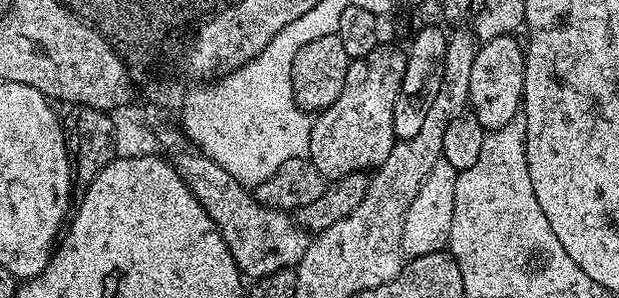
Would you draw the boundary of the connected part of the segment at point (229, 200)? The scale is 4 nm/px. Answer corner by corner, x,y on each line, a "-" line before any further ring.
184,150
177,156
180,157
174,160
176,172
182,182
186,182
190,194
198,198
202,210
210,214
210,222
218,226
222,242
226,242
241,277
249,281
261,280
266,278
266,274
274,274
283,268
295,269
306,254
310,236
294,223
289,213
259,204
255,195
240,184
234,174
226,174
218,162
203,152

